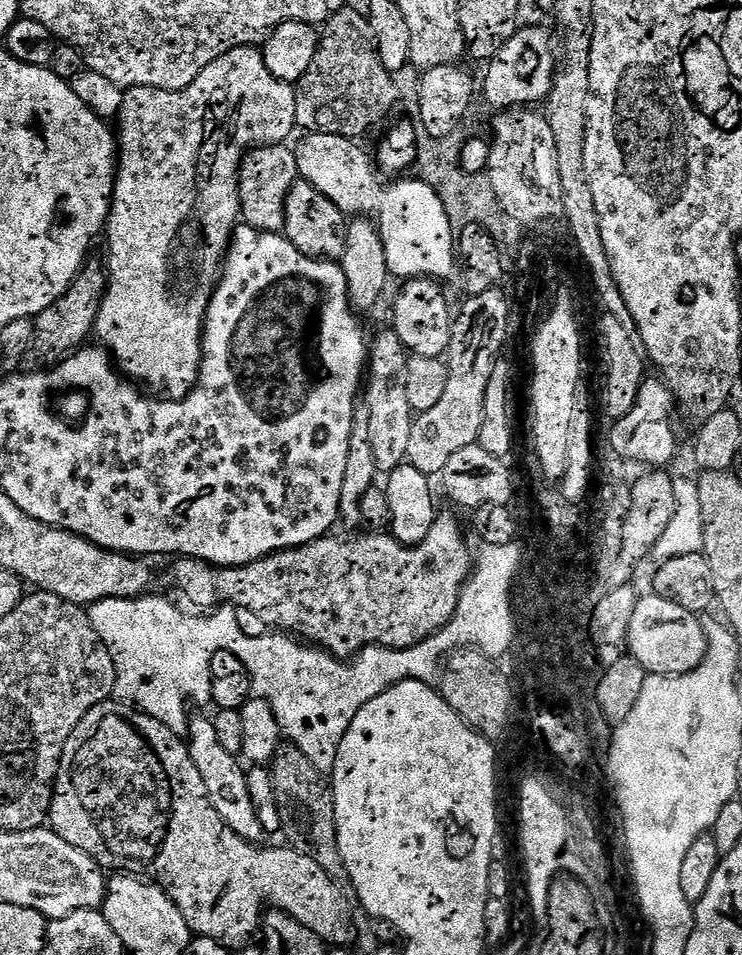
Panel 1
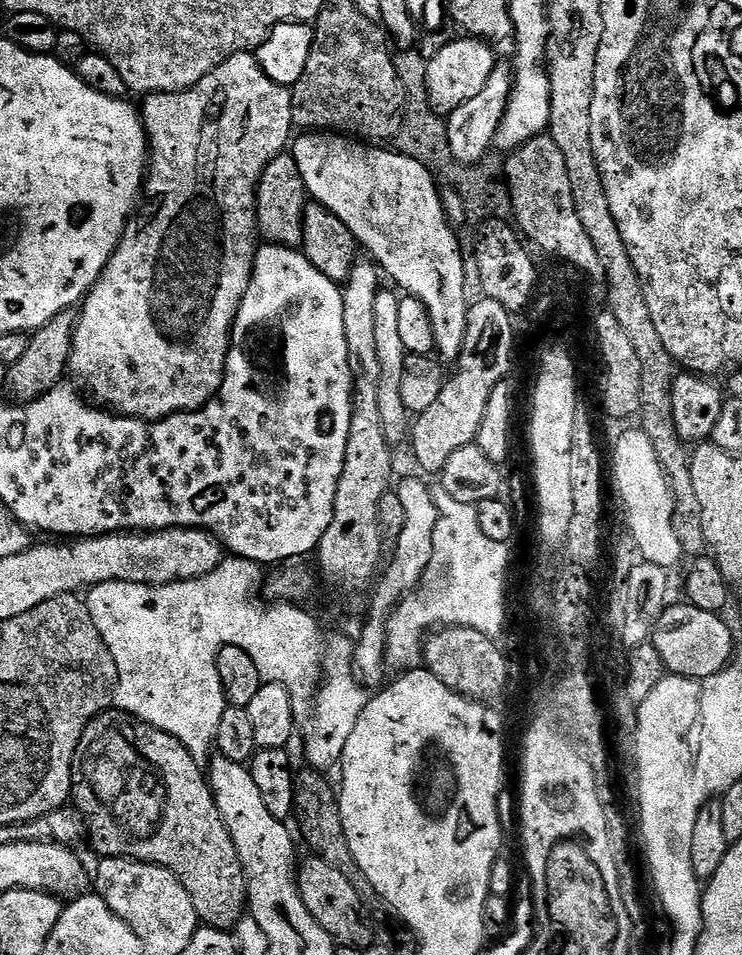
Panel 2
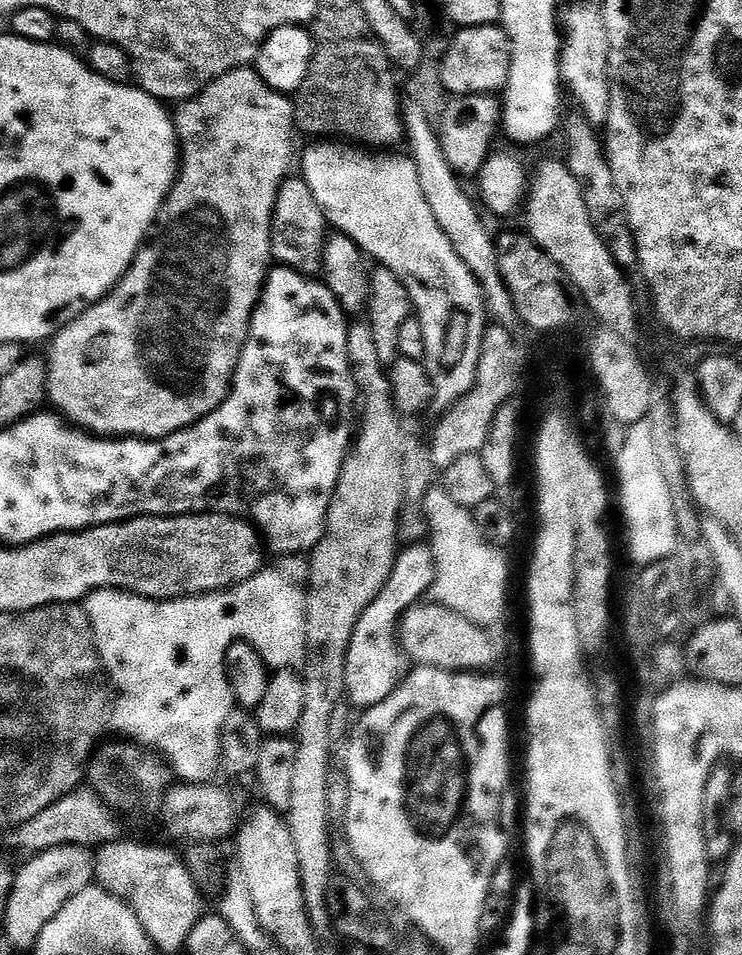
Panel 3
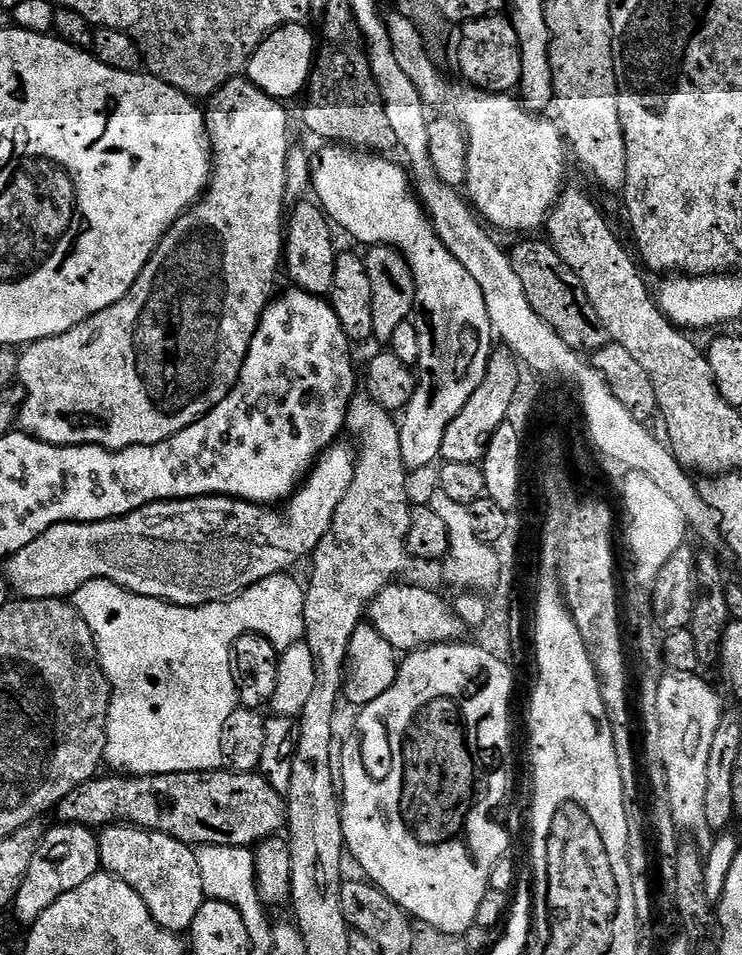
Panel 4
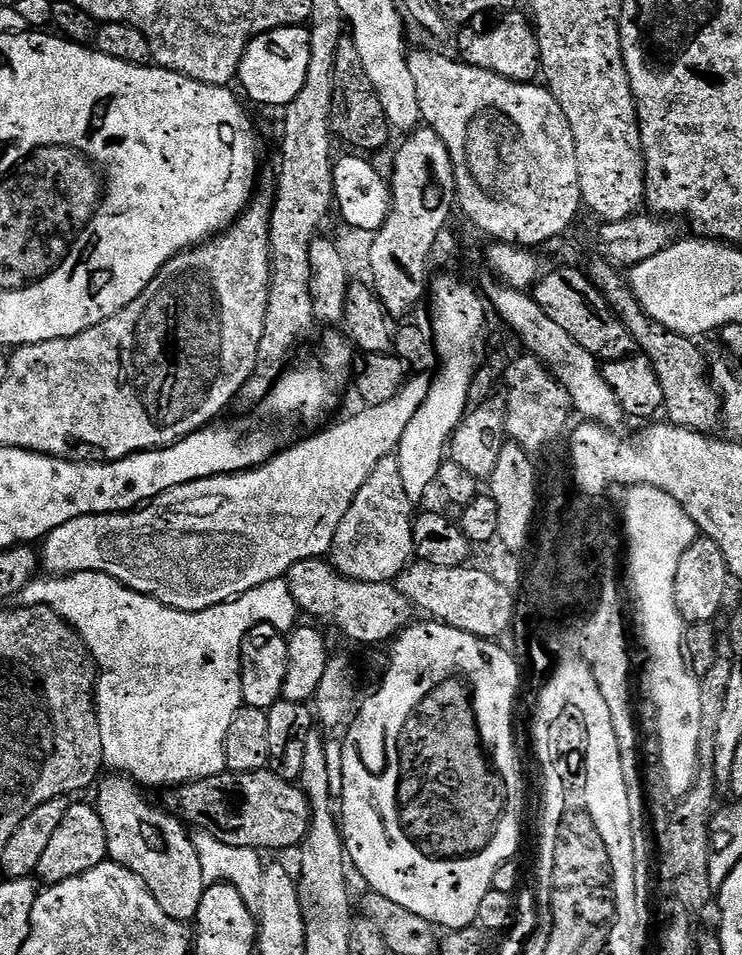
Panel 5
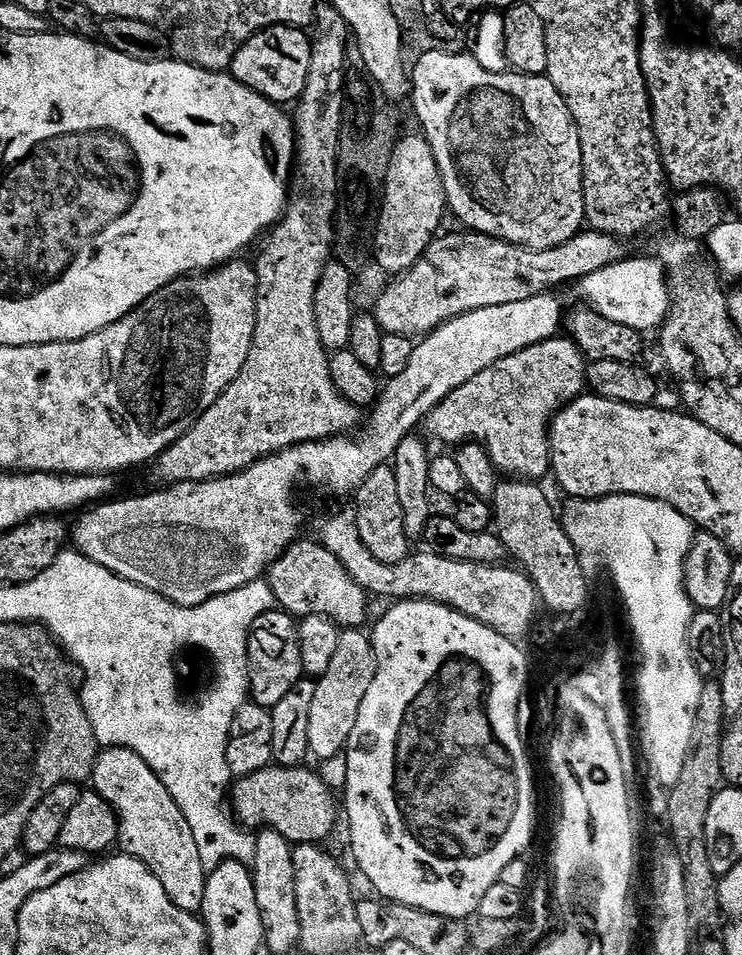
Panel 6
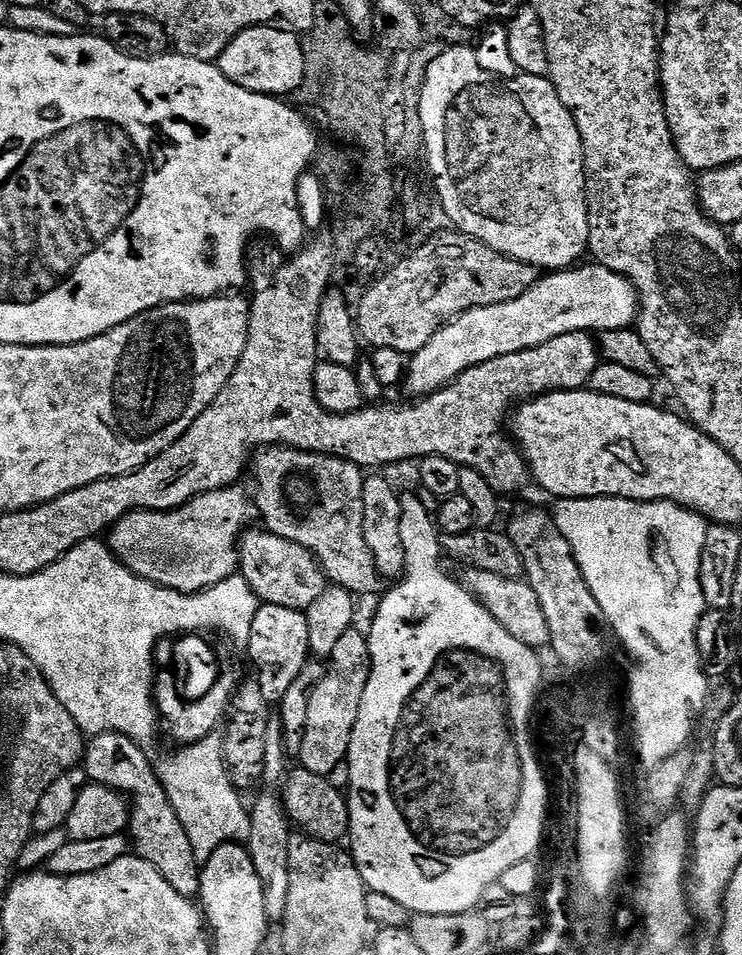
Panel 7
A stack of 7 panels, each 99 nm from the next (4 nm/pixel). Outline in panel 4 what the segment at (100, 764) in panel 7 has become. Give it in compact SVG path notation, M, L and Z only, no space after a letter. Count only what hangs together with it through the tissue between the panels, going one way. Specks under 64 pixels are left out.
M126 824L111 825L99 833L98 854L100 866L109 876L117 876L126 886L130 886L146 902L154 922L162 926L168 932L184 934L189 931L198 914L200 907L204 905L205 894L202 890L202 874L198 874L198 862L196 853L189 845L180 840L170 838L161 832L147 832L144 828L134 828Z

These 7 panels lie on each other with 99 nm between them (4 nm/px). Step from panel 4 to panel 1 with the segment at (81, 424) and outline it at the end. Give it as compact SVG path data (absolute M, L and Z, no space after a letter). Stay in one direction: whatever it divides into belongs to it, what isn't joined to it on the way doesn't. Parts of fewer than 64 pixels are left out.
M256 46L235 48L222 58L210 62L190 86L182 90L162 90L161 88L130 88L124 93L122 110L118 117L118 169L116 172L116 189L112 192L112 211L108 213L106 237L108 236L108 293L100 307L100 314L96 319L94 333L97 340L118 361L118 368L125 377L149 384L157 393L165 397L182 400L190 395L192 389L200 382L200 364L204 361L203 338L208 319L208 307L212 296L216 293L216 286L220 283L224 271L224 257L232 247L232 238L242 220L240 210L240 178L244 155L261 144L283 144L292 131L297 131L296 122L296 94L297 89L287 80L280 80L272 72L263 51Z

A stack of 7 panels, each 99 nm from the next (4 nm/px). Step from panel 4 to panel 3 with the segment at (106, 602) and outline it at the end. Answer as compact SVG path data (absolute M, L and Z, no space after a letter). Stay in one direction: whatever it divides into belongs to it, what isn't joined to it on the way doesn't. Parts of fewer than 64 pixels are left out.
M265 567L263 570L254 573L250 578L246 578L241 582L241 584L234 584L231 588L226 588L218 592L203 592L201 596L178 596L175 600L151 600L148 596L138 596L135 592L126 592L118 588L99 588L96 592L92 592L87 596L83 601L82 607L86 615L88 615L88 624L92 627L92 634L96 641L96 649L100 655L100 661L104 664L104 670L107 676L107 679L110 681L111 687L114 689L115 695L116 692L120 697L115 697L114 700L114 724L116 720L116 728L121 737L127 738L129 741L135 742L137 744L142 744L146 748L152 749L154 752L160 753L161 756L165 757L175 775L179 777L181 781L184 782L208 782L213 779L212 776L215 772L218 772L217 765L215 763L208 764L208 711L212 708L212 683L216 680L216 668L218 669L224 663L224 655L228 653L228 647L231 644L236 643L238 640L245 640L250 646L254 646L254 650L258 650L258 654L262 654L262 658L268 663L269 669L272 670L292 670L297 666L295 664L303 665L306 660L306 641L304 639L304 598L306 595L305 589L300 588L287 576L284 572L275 572L274 569Z

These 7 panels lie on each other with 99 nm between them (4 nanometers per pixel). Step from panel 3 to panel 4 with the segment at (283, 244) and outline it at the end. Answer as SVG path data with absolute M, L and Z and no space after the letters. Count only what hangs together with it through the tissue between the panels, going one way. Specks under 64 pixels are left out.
M300 202L296 209L289 211L286 216L286 235L284 237L284 255L282 257L283 267L288 268L288 276L292 279L291 283L297 288L301 288L304 292L309 292L315 296L327 297L332 291L332 283L334 282L334 266L336 265L336 257L338 255L338 247L332 241L333 225L324 214L324 209L319 203L304 204L308 202Z

